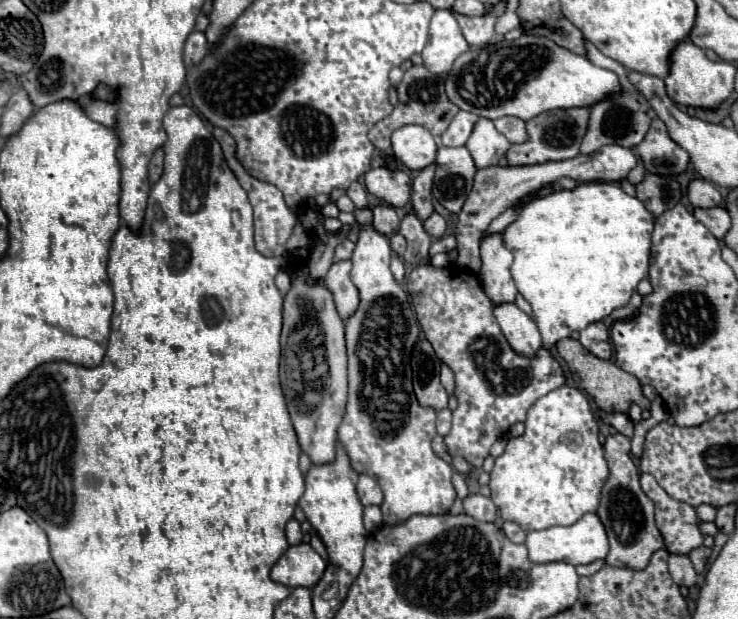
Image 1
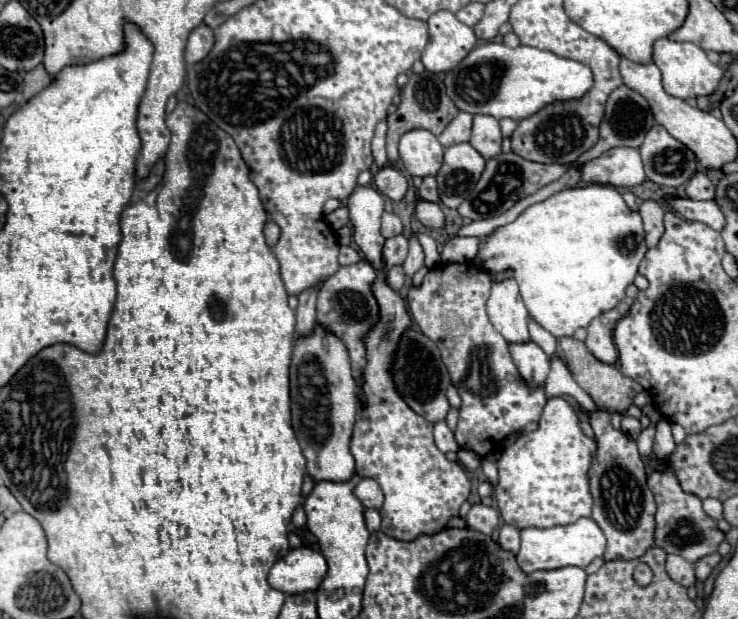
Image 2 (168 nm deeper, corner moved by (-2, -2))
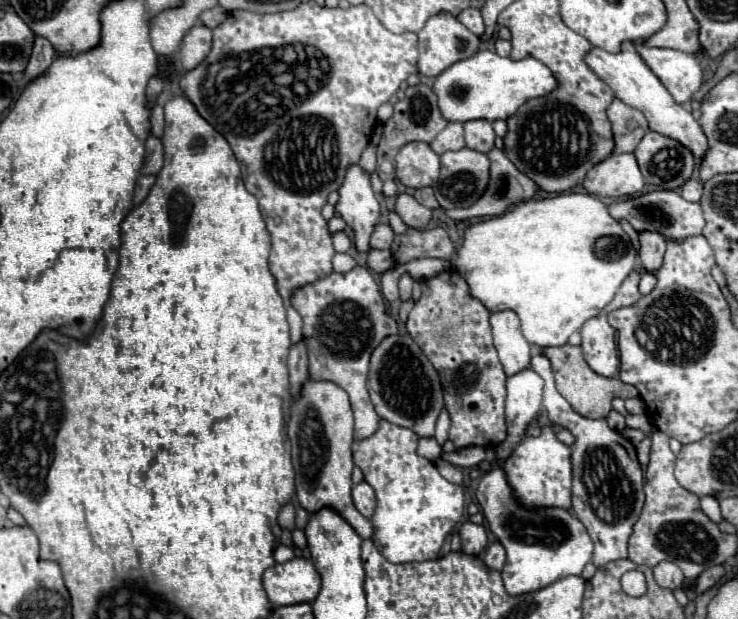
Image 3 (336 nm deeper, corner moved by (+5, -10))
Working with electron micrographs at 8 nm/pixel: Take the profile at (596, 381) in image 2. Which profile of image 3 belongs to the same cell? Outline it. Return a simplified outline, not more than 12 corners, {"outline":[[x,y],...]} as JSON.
{"outline":[[544,347],[556,389],[588,419],[604,419],[614,397],[638,397],[602,377],[580,347]]}

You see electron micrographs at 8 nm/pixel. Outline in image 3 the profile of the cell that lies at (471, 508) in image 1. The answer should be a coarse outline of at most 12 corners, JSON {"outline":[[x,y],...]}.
{"outline":[[466,521],[460,527],[462,553],[478,555],[488,543],[482,525]]}

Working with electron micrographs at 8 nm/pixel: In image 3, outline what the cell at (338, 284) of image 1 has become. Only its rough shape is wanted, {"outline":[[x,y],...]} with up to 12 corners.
{"outline":[[366,267],[296,289],[308,377],[350,395],[378,429],[370,355],[398,333]]}

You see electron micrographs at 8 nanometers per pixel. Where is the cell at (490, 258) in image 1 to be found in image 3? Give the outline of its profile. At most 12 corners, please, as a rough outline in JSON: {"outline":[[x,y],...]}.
{"outline":[[514,311],[490,315],[504,373],[530,367],[530,343]]}

